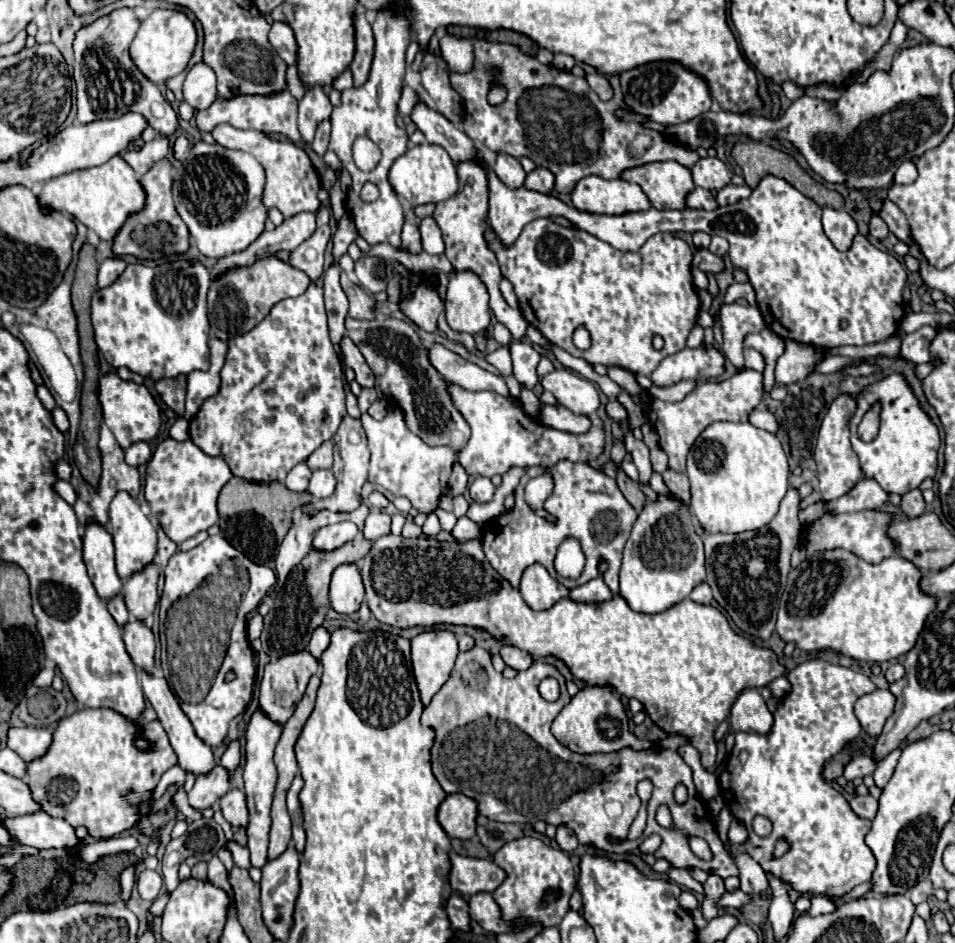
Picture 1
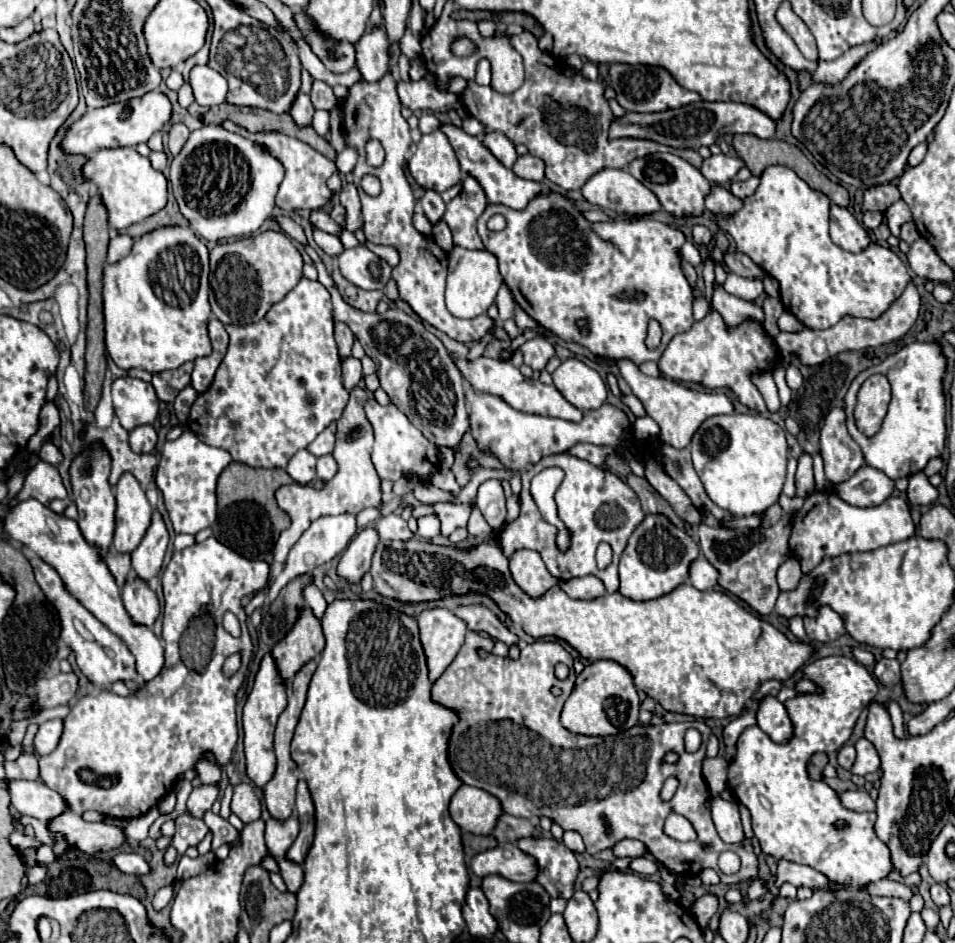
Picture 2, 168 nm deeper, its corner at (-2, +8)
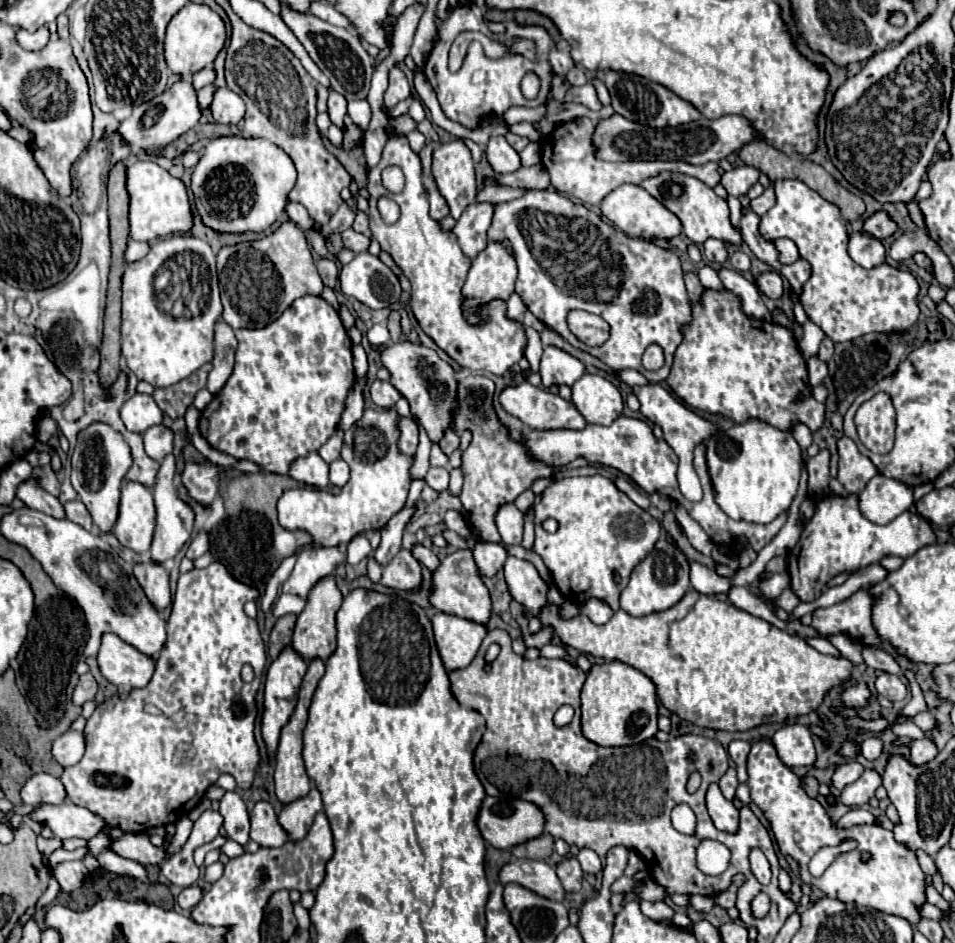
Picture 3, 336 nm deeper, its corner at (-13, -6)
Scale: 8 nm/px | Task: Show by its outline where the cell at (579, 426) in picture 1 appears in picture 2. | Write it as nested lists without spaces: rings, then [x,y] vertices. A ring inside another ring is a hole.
[[[461,358],[457,362],[463,378],[479,392],[485,394],[493,394],[503,398],[509,406],[513,406],[515,410],[521,412],[529,412],[529,414],[541,414],[541,416],[553,416],[553,418],[563,418],[563,420],[571,420],[571,422],[579,422],[581,420],[581,410],[577,410],[573,404],[569,404],[561,392],[555,386],[547,386],[539,380],[527,380],[527,376],[523,376],[519,372],[519,368],[515,368],[511,364],[511,360],[495,360],[495,358],[477,358],[473,362],[467,362],[465,358]]]

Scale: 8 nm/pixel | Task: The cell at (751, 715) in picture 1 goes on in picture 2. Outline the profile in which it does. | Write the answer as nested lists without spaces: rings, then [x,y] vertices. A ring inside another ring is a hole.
[[[767,696],[757,712],[757,726],[773,740],[779,744],[785,744],[787,740],[791,740],[793,736],[793,724],[791,718],[787,716],[785,706],[773,698]]]

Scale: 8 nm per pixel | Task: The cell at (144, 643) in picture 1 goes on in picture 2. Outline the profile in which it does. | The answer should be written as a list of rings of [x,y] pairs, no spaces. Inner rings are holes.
[[[131,576],[131,580],[127,580],[127,584],[123,584],[121,592],[123,592],[125,608],[131,614],[133,622],[153,626],[153,622],[159,616],[159,598],[151,590],[149,582],[145,582],[137,576]]]

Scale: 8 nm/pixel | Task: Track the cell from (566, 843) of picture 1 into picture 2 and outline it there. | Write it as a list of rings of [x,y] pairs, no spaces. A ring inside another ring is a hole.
[[[565,832],[565,834],[563,834],[563,844],[565,844],[571,852],[585,852],[583,838],[581,838],[577,832]]]

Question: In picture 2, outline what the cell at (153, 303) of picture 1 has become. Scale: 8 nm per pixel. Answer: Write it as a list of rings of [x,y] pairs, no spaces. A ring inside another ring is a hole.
[[[159,226],[157,230],[153,232],[147,232],[143,234],[139,240],[135,240],[131,252],[115,262],[115,264],[107,264],[105,266],[105,278],[103,278],[103,308],[105,308],[105,344],[107,344],[107,352],[109,356],[113,358],[113,362],[123,368],[123,370],[129,370],[129,368],[141,368],[141,370],[147,370],[151,374],[155,372],[165,372],[165,370],[171,370],[171,368],[179,368],[181,364],[189,362],[189,360],[195,360],[195,358],[201,358],[201,356],[209,356],[211,354],[211,342],[209,342],[209,336],[207,336],[207,320],[209,320],[209,314],[211,314],[211,306],[209,306],[209,282],[207,282],[207,276],[209,276],[209,252],[207,252],[207,246],[203,244],[203,240],[199,240],[193,230],[189,226]],[[155,262],[159,262],[159,298],[155,296],[153,292],[153,270],[155,270]]]

